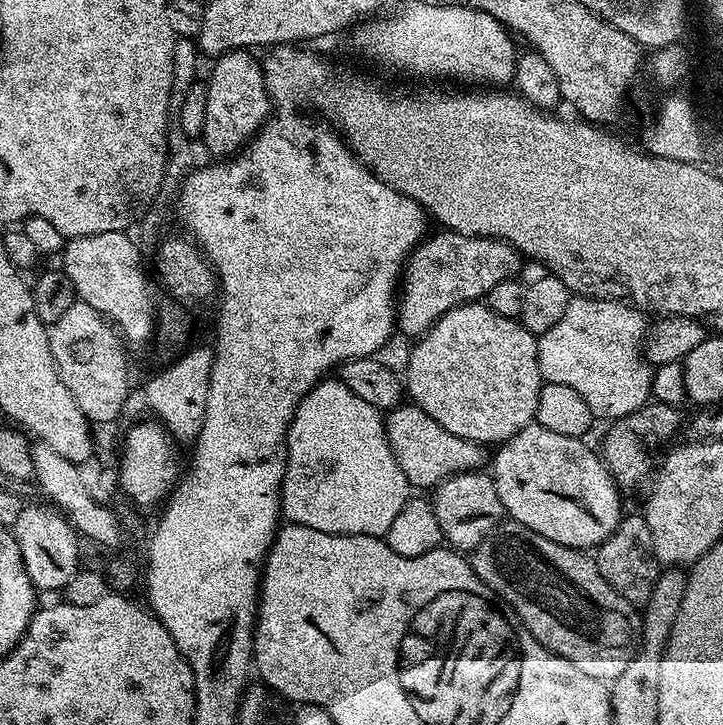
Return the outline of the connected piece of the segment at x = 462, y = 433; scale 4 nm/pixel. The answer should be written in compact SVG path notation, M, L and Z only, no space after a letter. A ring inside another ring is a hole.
M484 302L458 304L446 314L442 314L442 318L438 318L438 322L413 344L416 345L413 346L412 353L408 356L407 395L410 397L411 403L419 406L426 414L430 414L430 418L434 418L434 422L438 422L438 426L442 426L442 430L450 430L450 434L458 434L458 438L472 440L481 446L489 446L488 444L499 446L514 434L518 434L526 425L535 421L538 394L542 383L536 357L537 337L526 331L519 320L502 318L502 314L494 314L494 310L490 310L487 303Z

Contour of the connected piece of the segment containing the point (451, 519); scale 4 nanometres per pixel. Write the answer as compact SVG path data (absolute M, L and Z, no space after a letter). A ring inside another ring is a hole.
M484 470L460 472L457 476L451 476L449 480L443 480L441 484L436 485L430 499L434 514L438 514L438 526L442 526L444 540L456 550L471 550L479 546L506 516L504 507L502 506L502 498L498 498L496 482Z

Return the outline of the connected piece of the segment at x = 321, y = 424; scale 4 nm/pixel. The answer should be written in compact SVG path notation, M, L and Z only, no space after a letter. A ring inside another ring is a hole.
M325 378L321 380L316 387L311 388L311 390L300 399L300 404L296 408L296 413L292 419L292 425L288 427L288 445L284 462L284 481L280 487L280 511L283 519L294 524L306 526L310 530L322 530L331 536L383 537L388 533L390 530L390 522L394 522L394 517L398 515L398 510L402 510L402 506L406 506L406 502L410 498L410 485L406 474L402 474L402 470L390 450L388 439L384 433L384 421L385 417L382 415L381 409L370 406L370 402L358 398L358 394L354 394L354 390L350 390L350 386L346 386L339 378Z

